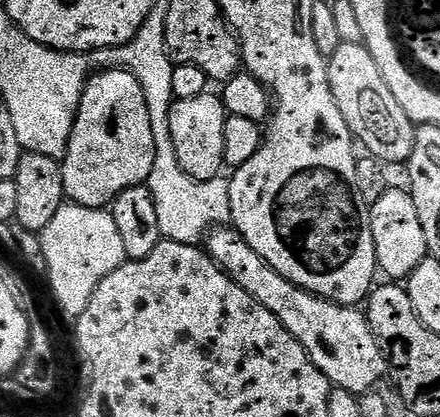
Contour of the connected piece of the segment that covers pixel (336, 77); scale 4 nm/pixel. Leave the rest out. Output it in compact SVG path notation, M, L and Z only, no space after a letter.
M340 41L337 52L327 59L327 75L333 100L337 100L337 108L341 108L341 116L345 116L356 143L384 164L406 163L415 147L416 123L405 116L405 108L389 92L389 84L385 84L385 76L381 76L381 68L377 68L377 60L373 60L366 46Z

